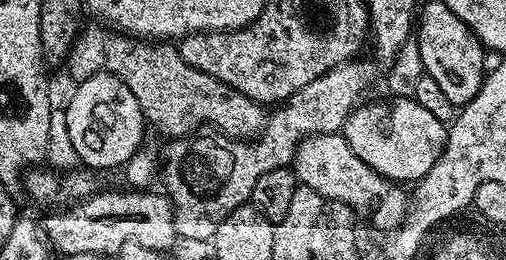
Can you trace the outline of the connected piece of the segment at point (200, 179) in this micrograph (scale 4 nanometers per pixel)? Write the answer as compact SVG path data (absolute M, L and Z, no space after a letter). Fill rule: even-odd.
M362 60L346 61L343 65L337 65L324 75L312 79L312 83L300 87L300 91L287 97L275 108L278 109L275 113L271 112L267 116L266 128L257 139L228 137L221 131L198 131L188 137L167 140L166 150L160 153L160 185L162 181L161 188L165 196L169 197L170 206L174 209L175 234L184 239L213 239L216 235L216 227L224 223L226 216L236 211L236 207L250 201L252 187L256 187L256 179L260 179L260 175L287 168L293 162L298 144L304 138L312 137L315 133L339 132L346 120L350 118L350 114L363 100L362 92L374 81L373 67Z

